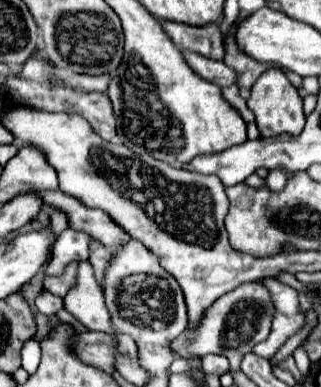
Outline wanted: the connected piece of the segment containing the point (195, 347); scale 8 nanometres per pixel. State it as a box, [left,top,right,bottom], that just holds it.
[171,282,273,370]

